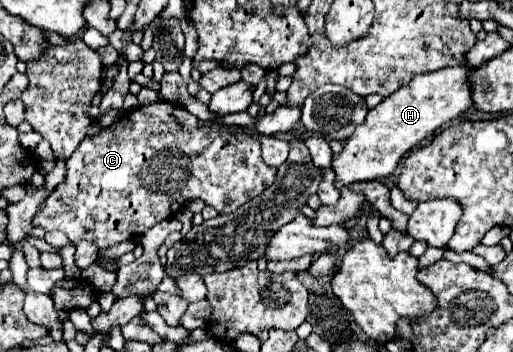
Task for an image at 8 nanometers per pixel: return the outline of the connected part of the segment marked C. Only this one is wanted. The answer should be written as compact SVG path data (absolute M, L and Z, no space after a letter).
M155 102L123 114L117 124L113 122L109 128L103 128L101 134L85 138L67 160L65 180L53 190L31 222L47 232L61 230L73 244L87 240L103 250L147 232L151 226L171 218L185 202L195 198L201 198L219 214L235 212L239 206L269 188L275 182L275 174L277 168L267 166L261 158L259 140L243 134L241 128L235 128L235 132L199 128L199 118L189 114L185 108L171 102Z

